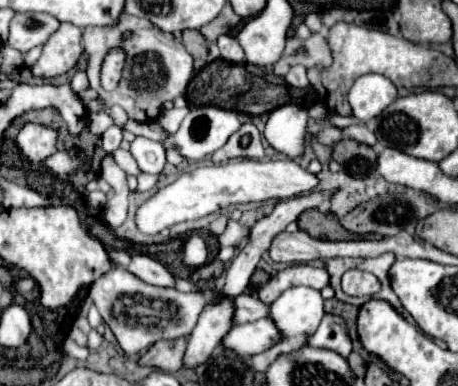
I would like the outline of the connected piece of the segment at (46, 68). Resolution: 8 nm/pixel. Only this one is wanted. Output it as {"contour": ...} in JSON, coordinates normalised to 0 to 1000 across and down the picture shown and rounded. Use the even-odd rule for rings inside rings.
{"contour":[[[133,60],[133,70],[111,91],[107,111],[94,122],[85,158],[68,174],[72,194],[120,199],[159,179],[179,142],[179,78],[155,60]]]}

